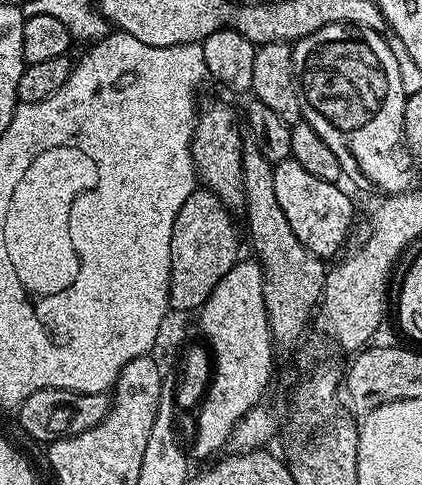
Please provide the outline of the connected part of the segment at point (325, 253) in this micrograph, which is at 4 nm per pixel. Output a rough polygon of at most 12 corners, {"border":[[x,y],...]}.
{"border":[[292,156],[274,165],[275,196],[299,244],[339,253],[353,202]]}

